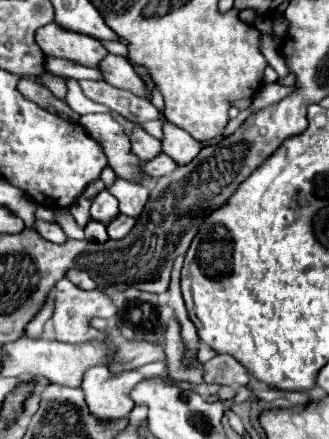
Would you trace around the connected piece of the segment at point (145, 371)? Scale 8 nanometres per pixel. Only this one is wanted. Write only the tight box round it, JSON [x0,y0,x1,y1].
[82,361,166,418]

